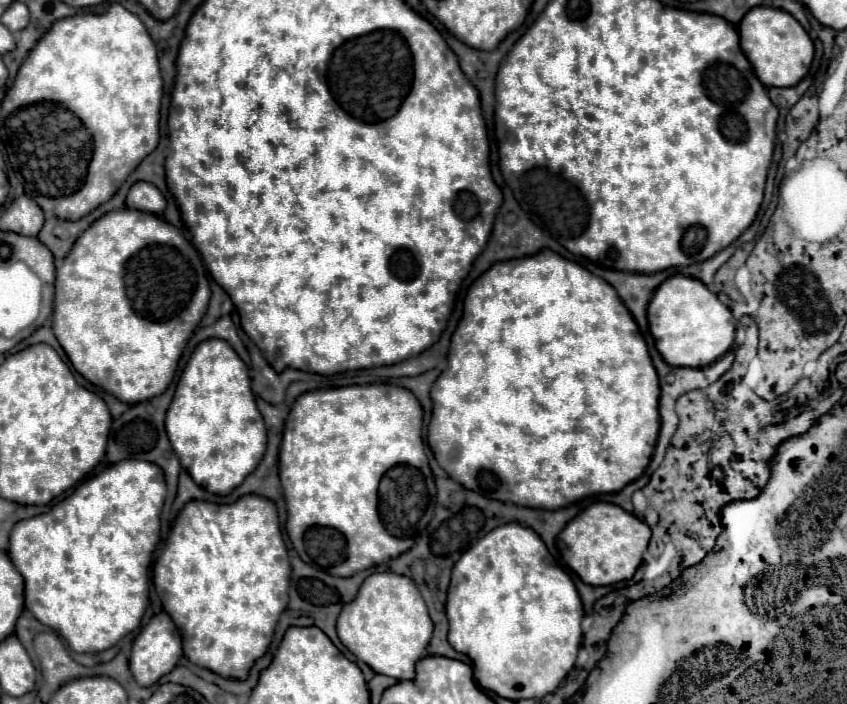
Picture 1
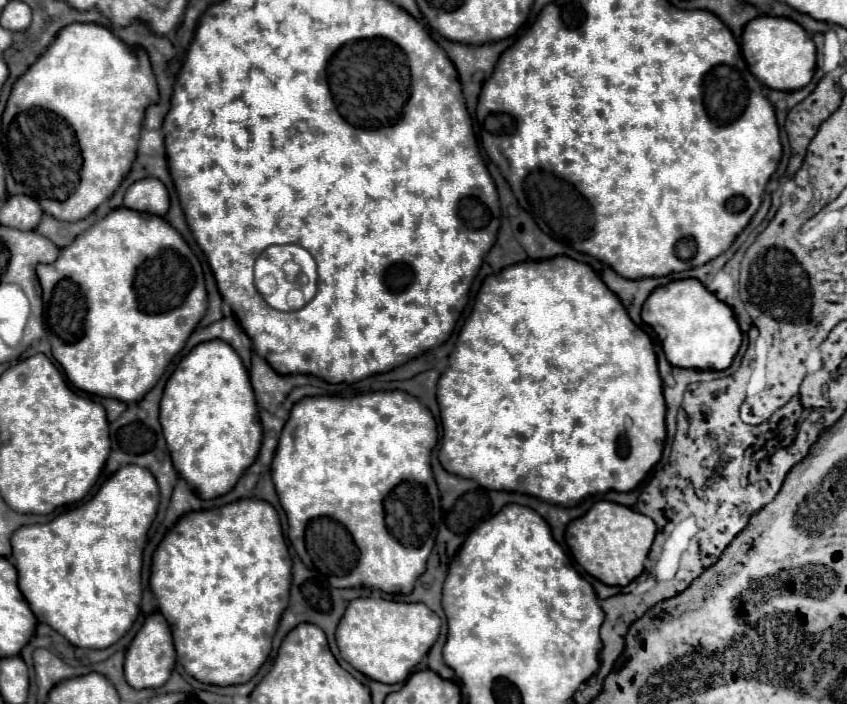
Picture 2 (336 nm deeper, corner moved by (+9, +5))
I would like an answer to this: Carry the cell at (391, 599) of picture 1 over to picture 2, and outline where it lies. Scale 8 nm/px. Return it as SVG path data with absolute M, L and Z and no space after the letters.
M358 597L348 603L338 623L336 643L342 659L348 661L360 673L380 683L402 683L420 663L420 659L428 653L438 635L440 635L440 617L434 611L430 611L424 603L402 603L402 601L388 601L382 597Z

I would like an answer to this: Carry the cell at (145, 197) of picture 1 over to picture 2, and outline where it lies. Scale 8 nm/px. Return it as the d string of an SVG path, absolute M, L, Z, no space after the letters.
M140 179L132 183L124 195L124 207L140 211L140 213L152 213L152 215L166 215L170 201L166 187L154 179Z

